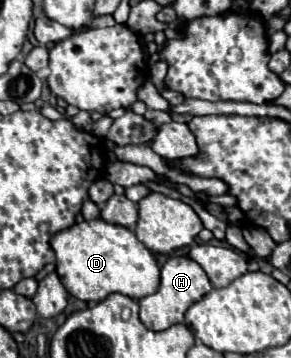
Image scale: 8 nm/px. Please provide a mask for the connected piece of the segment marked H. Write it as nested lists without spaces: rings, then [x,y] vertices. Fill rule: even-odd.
[[[173,256],[161,268],[161,286],[159,286],[159,290],[155,294],[139,300],[141,322],[153,332],[161,332],[161,330],[167,330],[173,324],[181,324],[187,308],[191,304],[199,302],[199,298],[203,298],[211,288],[213,286],[209,282],[205,270],[197,262],[193,262],[191,258],[185,258],[185,256],[183,258]]]

